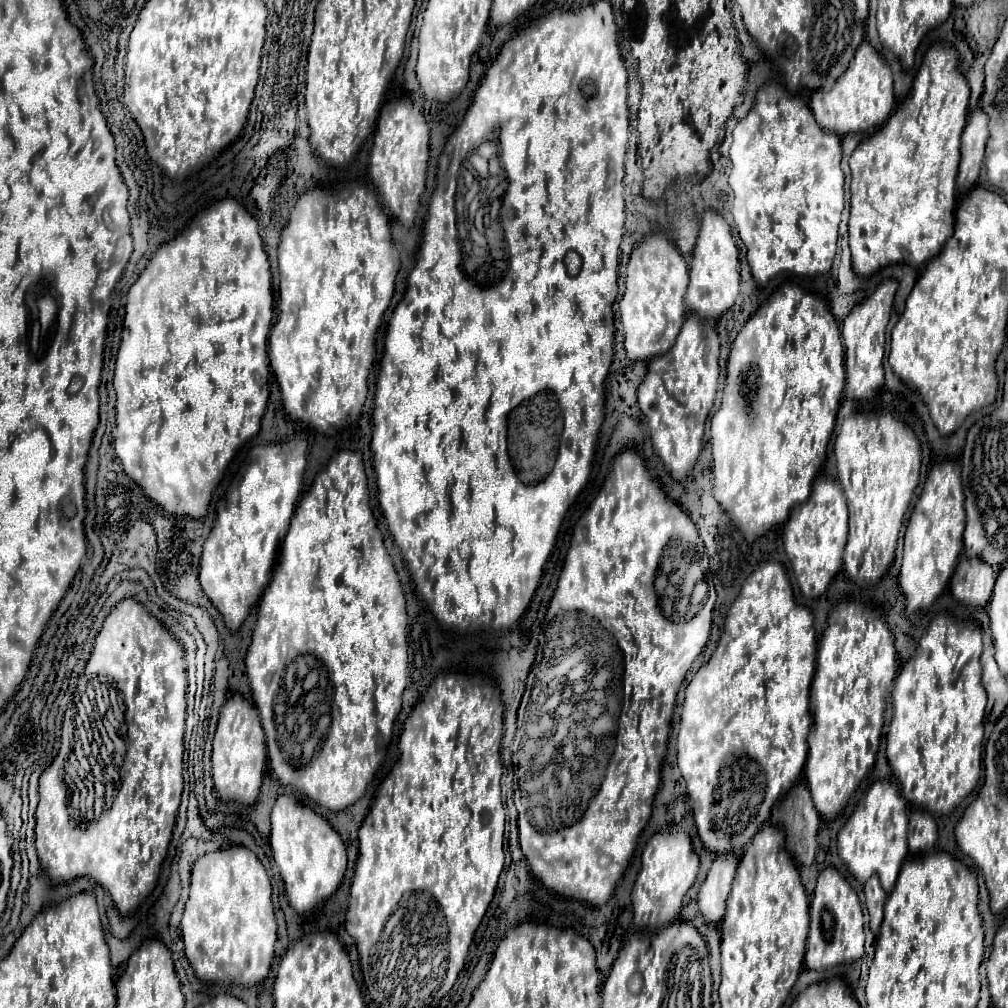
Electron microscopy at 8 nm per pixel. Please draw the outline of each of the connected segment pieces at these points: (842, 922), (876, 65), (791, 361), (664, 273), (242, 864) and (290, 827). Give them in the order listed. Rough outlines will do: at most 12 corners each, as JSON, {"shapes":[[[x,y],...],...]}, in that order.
{"shapes":[[[834,869],[816,881],[806,967],[864,955],[856,891]],[[868,41],[810,107],[838,135],[878,129],[894,103],[890,65]],[[828,303],[732,343],[714,495],[754,541],[810,495],[844,391]],[[668,235],[634,247],[620,301],[624,347],[674,345],[688,265]],[[242,845],[206,853],[182,915],[198,979],[268,977],[268,873]],[[290,795],[272,807],[270,847],[288,903],[306,913],[346,871],[326,819]]]}

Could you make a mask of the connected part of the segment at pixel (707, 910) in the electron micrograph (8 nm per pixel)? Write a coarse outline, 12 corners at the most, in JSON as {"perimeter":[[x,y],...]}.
{"perimeter":[[716,853],[698,891],[704,921],[724,917],[738,861],[734,853]]}

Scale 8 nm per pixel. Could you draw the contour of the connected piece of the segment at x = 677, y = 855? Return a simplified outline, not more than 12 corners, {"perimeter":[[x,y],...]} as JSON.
{"perimeter":[[654,833],[632,889],[634,923],[678,919],[698,875],[684,833]]}

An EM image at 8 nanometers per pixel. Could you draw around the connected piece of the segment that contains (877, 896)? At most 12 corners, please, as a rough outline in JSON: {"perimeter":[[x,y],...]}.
{"perimeter":[[876,875],[864,883],[870,931],[878,935],[886,893]]}

